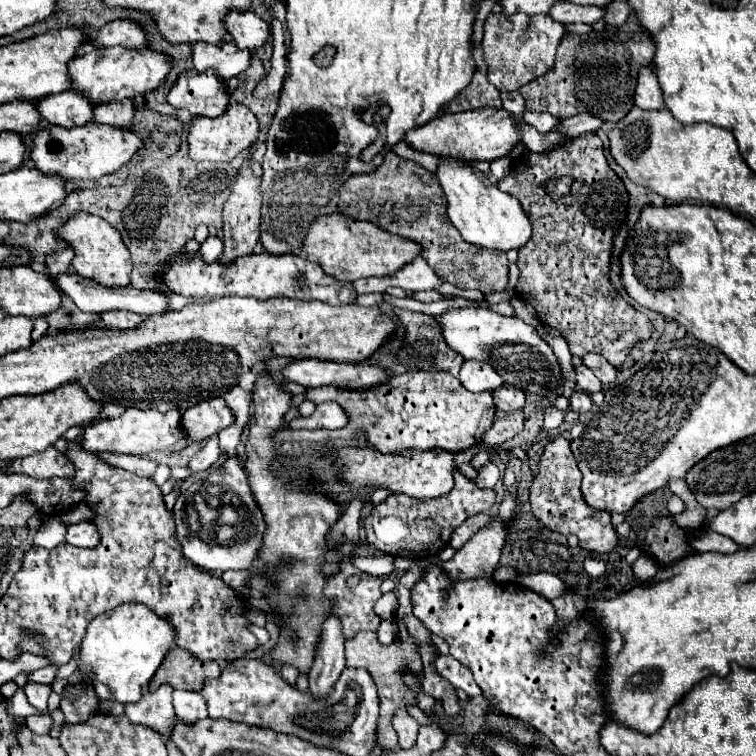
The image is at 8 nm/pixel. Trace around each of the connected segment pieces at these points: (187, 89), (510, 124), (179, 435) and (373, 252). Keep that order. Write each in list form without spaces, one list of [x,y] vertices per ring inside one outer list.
[[[214,71],[206,73],[182,73],[172,85],[166,101],[176,109],[186,109],[194,117],[218,117],[228,107],[228,93],[224,91],[224,79]]]
[[[504,109],[494,111],[462,111],[462,113],[446,113],[436,117],[436,121],[428,121],[418,129],[406,133],[404,141],[422,153],[430,153],[436,157],[458,157],[466,161],[494,161],[510,153],[512,145],[520,143],[520,129],[516,127],[516,117]]]
[[[126,409],[116,419],[102,419],[90,423],[82,433],[82,447],[90,453],[126,453],[126,455],[146,455],[148,451],[180,451],[188,445],[184,431],[180,427],[178,409],[166,413],[154,409]]]
[[[332,213],[332,215],[322,215],[316,217],[314,223],[306,231],[306,239],[302,241],[302,249],[306,251],[306,259],[320,263],[326,275],[352,283],[362,277],[386,277],[410,263],[414,257],[420,255],[420,245],[382,231],[374,223],[366,221],[356,221],[350,219],[342,213]]]

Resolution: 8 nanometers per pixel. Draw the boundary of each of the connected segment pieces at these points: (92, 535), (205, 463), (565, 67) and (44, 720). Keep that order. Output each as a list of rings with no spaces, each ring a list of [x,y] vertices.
[[[82,521],[82,523],[76,523],[76,525],[68,527],[66,543],[74,545],[74,547],[88,547],[88,549],[92,549],[94,545],[100,543],[100,535],[98,535],[96,527],[90,521]]]
[[[214,435],[214,437],[210,437],[210,439],[202,445],[202,449],[192,457],[192,461],[190,461],[188,467],[190,467],[194,473],[198,473],[198,471],[206,471],[212,463],[218,461],[219,454],[218,435]]]
[[[640,31],[626,37],[590,37],[590,35],[566,35],[562,37],[556,63],[550,73],[530,81],[520,89],[528,111],[546,111],[558,119],[566,119],[578,113],[592,113],[604,123],[618,123],[634,107],[634,89],[638,69],[652,63],[654,43],[648,33]]]
[[[44,713],[44,715],[30,715],[30,717],[26,717],[26,725],[28,725],[34,733],[38,733],[38,735],[46,735],[46,733],[50,731],[52,717],[50,717],[48,713]]]

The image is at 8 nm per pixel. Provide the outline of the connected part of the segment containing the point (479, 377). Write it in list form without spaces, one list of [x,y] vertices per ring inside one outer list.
[[[466,361],[460,369],[458,379],[468,391],[474,393],[492,391],[504,383],[502,377],[488,363],[480,363],[480,361]]]

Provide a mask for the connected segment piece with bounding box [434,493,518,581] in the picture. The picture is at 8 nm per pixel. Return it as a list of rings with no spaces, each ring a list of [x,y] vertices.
[[[506,493],[504,495],[504,501],[500,503],[500,509],[498,509],[498,515],[494,517],[494,523],[490,523],[486,529],[480,529],[462,549],[456,551],[456,555],[450,559],[450,561],[440,561],[434,557],[434,563],[440,565],[454,581],[456,579],[476,579],[476,577],[492,577],[496,565],[498,565],[498,559],[500,559],[500,553],[502,553],[502,547],[504,547],[504,541],[506,541],[506,521],[508,519],[514,519],[518,517],[518,503],[516,503],[516,497]]]

